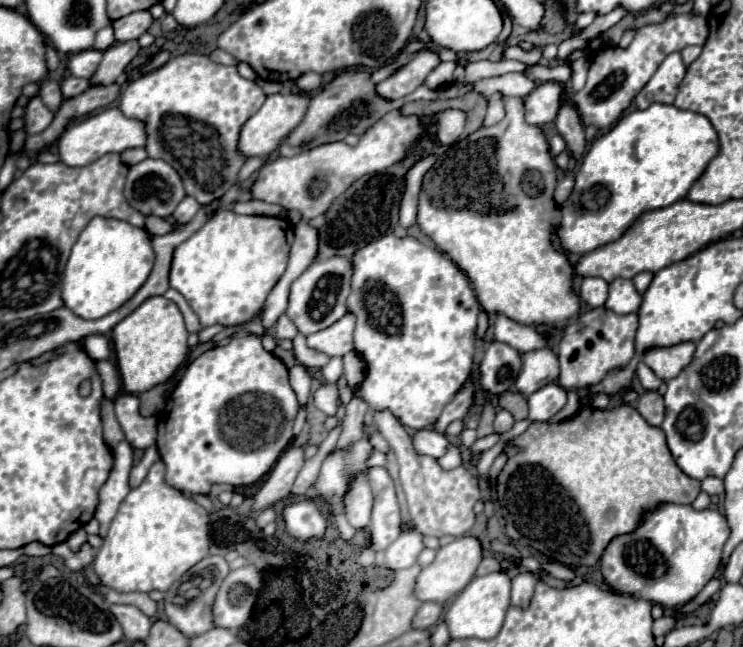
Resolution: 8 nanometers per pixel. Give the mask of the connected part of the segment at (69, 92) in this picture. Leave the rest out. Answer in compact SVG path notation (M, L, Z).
M68 76L68 78L64 78L64 80L62 80L60 88L62 88L62 96L64 96L64 98L74 98L74 96L82 94L84 90L88 90L88 88L90 88L90 84L88 84L88 80L84 80L84 78Z

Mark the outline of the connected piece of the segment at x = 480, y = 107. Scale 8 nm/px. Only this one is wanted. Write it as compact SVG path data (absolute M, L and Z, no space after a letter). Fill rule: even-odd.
M470 92L466 96L462 96L458 102L456 102L456 108L464 110L466 112L466 126L464 126L464 136L476 132L482 122L484 122L484 116L486 116L486 108L488 108L488 102L484 102L484 96L478 94L478 92Z

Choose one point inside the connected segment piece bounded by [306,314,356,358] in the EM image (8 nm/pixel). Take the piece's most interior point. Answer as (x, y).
(337, 341)

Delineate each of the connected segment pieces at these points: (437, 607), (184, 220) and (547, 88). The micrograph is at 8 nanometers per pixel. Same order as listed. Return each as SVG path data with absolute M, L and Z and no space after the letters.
M432 602L422 604L420 610L416 612L414 620L412 620L412 628L426 630L426 628L434 626L440 620L440 616L442 616L442 608L444 608L442 604L432 604Z
M186 196L174 210L172 218L178 222L178 224L188 224L194 220L194 216L198 214L200 210L200 204L196 204L196 200L192 200L190 196Z
M544 82L538 88L534 88L526 96L526 122L532 126L544 126L556 118L556 112L560 108L560 84L556 82Z

